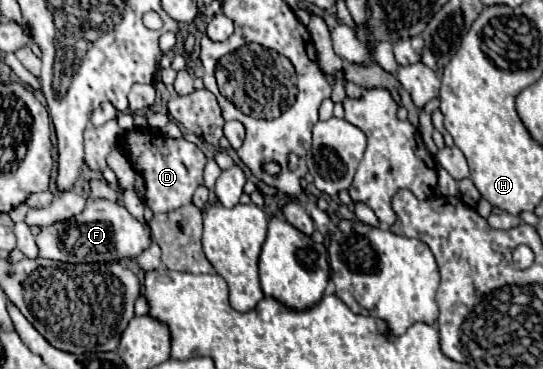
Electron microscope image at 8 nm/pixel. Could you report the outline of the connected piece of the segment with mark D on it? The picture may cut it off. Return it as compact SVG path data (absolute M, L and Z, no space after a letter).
M136 130L124 134L120 146L122 144L126 144L126 156L130 158L134 170L140 172L146 180L146 204L154 214L168 212L192 202L194 190L202 184L202 170L206 164L206 156L192 142L186 142L184 138L170 140L150 130Z

